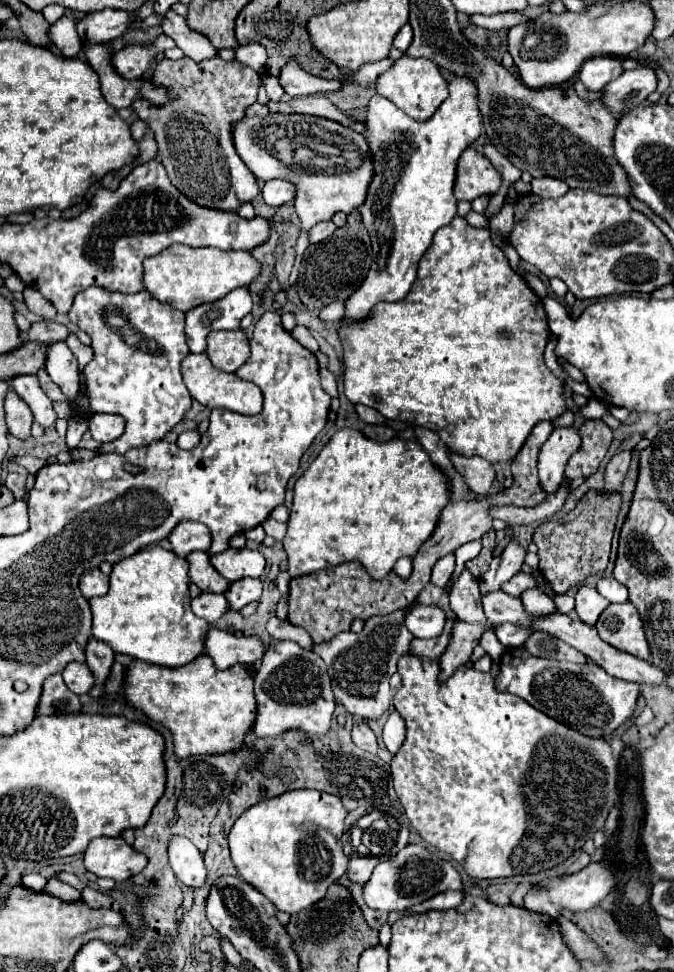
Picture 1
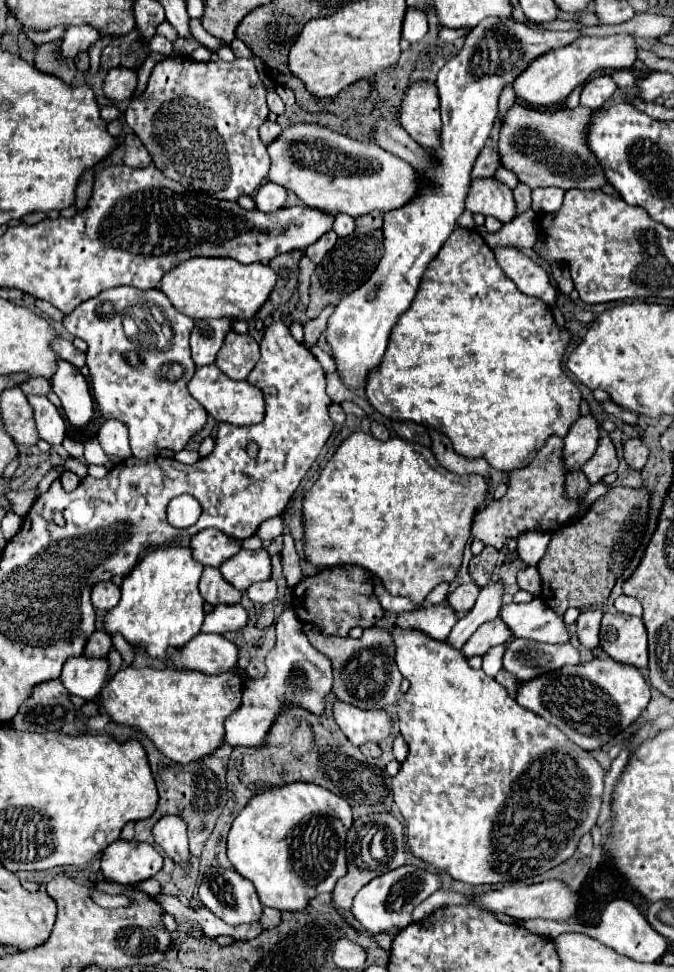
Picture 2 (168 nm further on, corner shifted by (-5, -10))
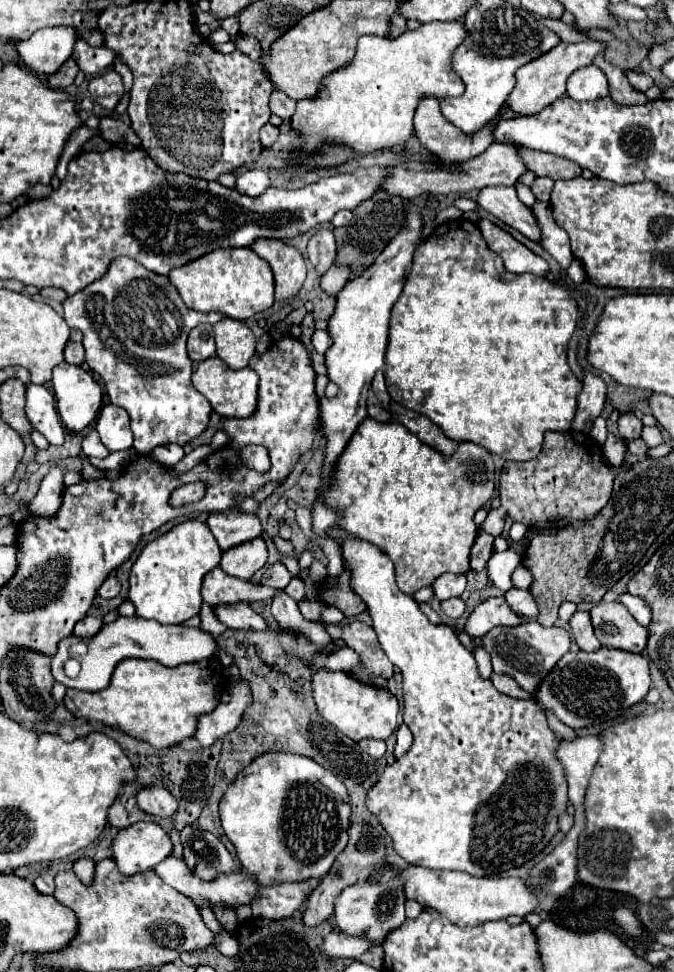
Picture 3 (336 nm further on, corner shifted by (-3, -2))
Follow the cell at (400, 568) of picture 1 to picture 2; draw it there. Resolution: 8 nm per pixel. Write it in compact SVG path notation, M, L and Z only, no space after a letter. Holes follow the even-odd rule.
M417 606L413 612L401 612L395 626L401 630L419 630L437 642L445 642L457 618L451 608L445 606Z

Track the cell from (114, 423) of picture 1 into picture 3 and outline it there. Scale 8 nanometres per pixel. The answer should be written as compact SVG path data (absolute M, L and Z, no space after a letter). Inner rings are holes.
M107 404L103 406L95 430L99 432L101 442L109 448L109 452L129 450L133 446L133 434L129 428L129 416L123 408Z

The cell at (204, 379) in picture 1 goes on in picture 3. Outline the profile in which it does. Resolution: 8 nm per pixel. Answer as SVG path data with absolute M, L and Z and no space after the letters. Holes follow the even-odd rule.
M213 356L213 358L203 360L203 362L199 362L195 366L195 370L193 370L193 386L211 402L213 410L219 416L225 416L225 418L249 418L255 412L259 376L249 366L243 368L243 370L231 370L221 358Z

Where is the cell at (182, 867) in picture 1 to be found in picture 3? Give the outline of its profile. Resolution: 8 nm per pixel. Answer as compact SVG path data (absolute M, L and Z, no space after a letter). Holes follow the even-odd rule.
M161 786L141 788L135 794L135 800L141 810L155 814L155 816L171 818L177 812L177 800L167 792L167 788L161 788Z

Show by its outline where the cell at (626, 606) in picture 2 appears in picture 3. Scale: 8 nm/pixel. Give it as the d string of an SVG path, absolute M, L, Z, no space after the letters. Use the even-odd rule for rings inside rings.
M625 592L625 594L619 598L619 602L627 606L627 610L631 612L631 616L633 616L643 628L649 628L649 624L651 624L651 610L649 610L649 606L647 606L647 602L645 602L643 598Z

